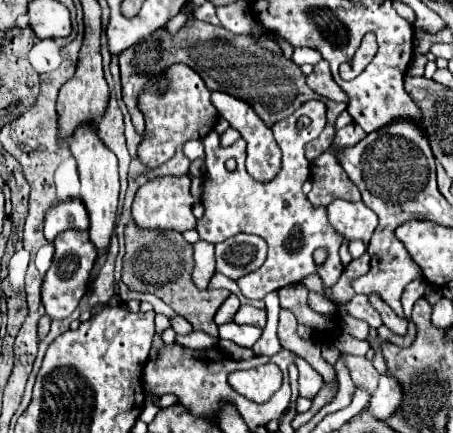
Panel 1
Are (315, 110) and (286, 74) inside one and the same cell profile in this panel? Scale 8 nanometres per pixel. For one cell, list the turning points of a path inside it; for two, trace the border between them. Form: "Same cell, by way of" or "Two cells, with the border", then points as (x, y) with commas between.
Two cells, with the border (271, 127), (281, 119), (291, 116), (304, 102), (321, 99)

